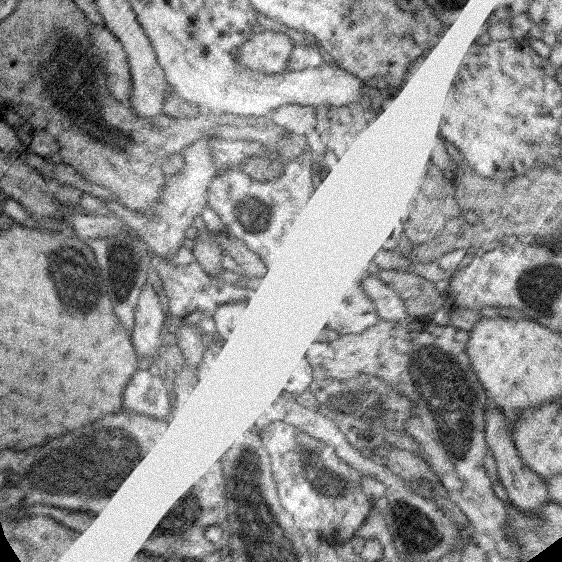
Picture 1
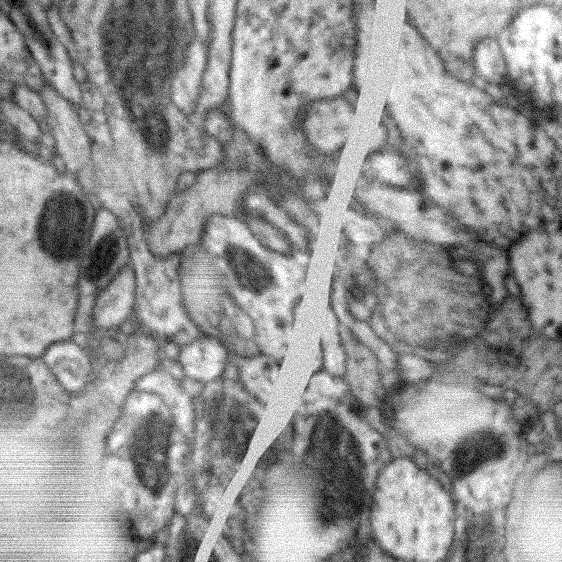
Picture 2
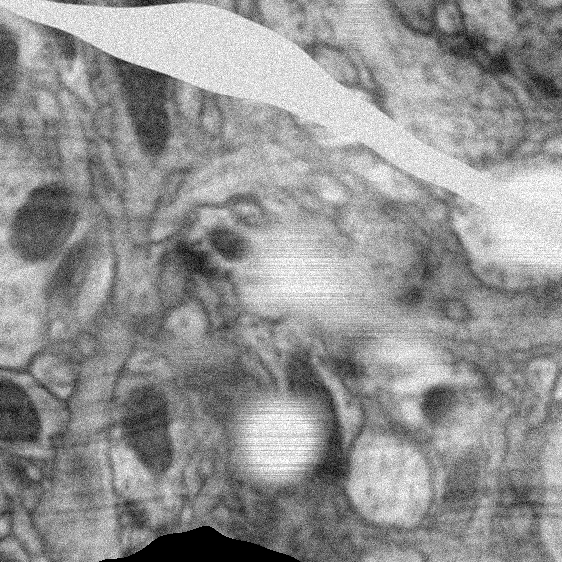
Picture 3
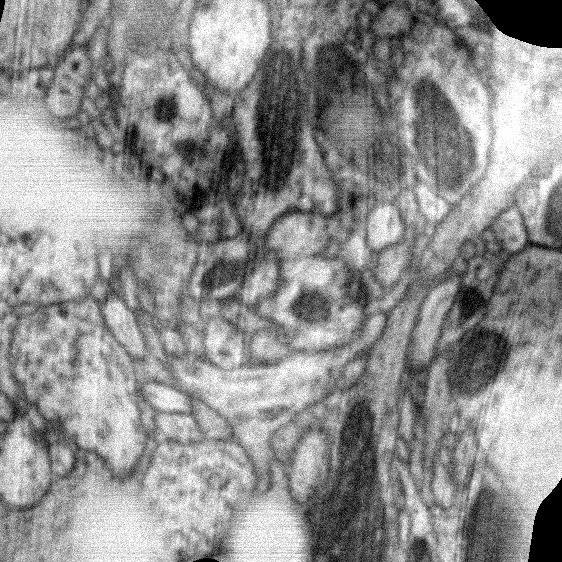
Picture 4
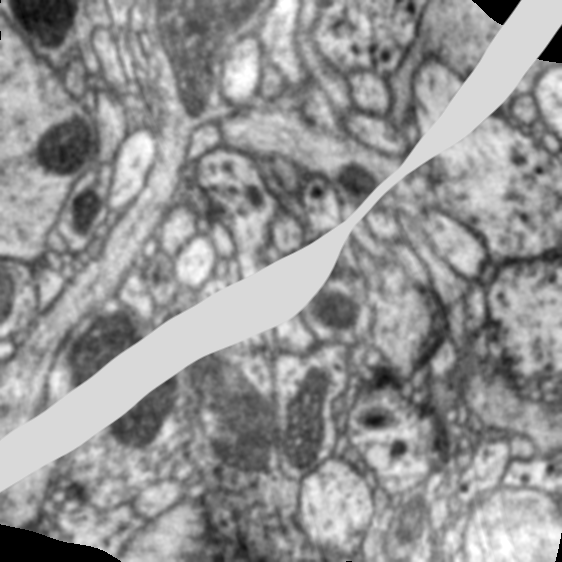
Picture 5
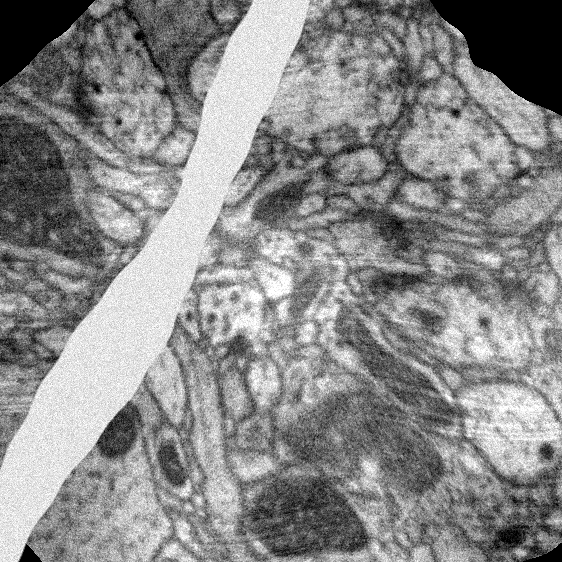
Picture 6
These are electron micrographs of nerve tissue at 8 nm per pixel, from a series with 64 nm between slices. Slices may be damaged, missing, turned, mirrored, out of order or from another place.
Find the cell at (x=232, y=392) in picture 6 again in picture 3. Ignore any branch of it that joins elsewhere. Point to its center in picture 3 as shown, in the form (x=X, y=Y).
(x=172, y=283)

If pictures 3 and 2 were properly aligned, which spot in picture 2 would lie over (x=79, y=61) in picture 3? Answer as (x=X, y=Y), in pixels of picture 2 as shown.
(x=62, y=66)

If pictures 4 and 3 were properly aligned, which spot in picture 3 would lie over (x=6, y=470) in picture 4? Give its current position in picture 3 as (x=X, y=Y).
(x=503, y=3)

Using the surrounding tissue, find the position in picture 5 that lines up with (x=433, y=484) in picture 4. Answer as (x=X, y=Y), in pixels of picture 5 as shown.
(x=109, y=46)

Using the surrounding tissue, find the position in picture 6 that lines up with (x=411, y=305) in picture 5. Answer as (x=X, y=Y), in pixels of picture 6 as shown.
(x=358, y=227)

